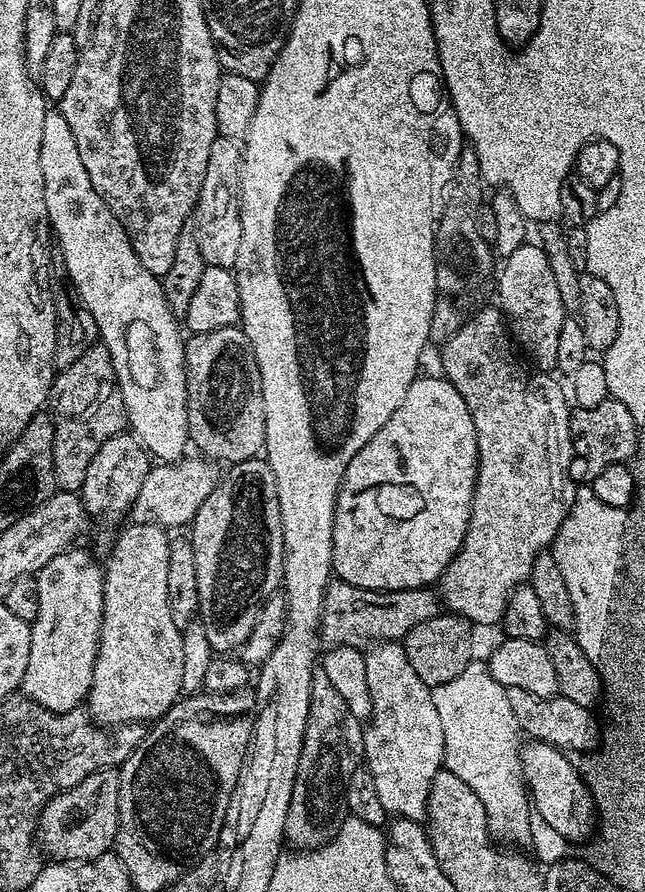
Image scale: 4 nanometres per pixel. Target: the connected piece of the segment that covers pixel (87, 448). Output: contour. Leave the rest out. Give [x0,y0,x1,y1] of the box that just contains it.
[50,342,128,493]

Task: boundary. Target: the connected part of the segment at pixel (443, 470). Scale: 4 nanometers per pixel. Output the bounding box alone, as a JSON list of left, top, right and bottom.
[332,375,478,592]

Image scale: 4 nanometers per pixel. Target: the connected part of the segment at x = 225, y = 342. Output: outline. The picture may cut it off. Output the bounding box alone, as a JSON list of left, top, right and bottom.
[184,326,266,465]

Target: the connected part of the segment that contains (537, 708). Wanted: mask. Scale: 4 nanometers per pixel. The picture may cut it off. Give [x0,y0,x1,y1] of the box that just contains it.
[508,689,602,754]

